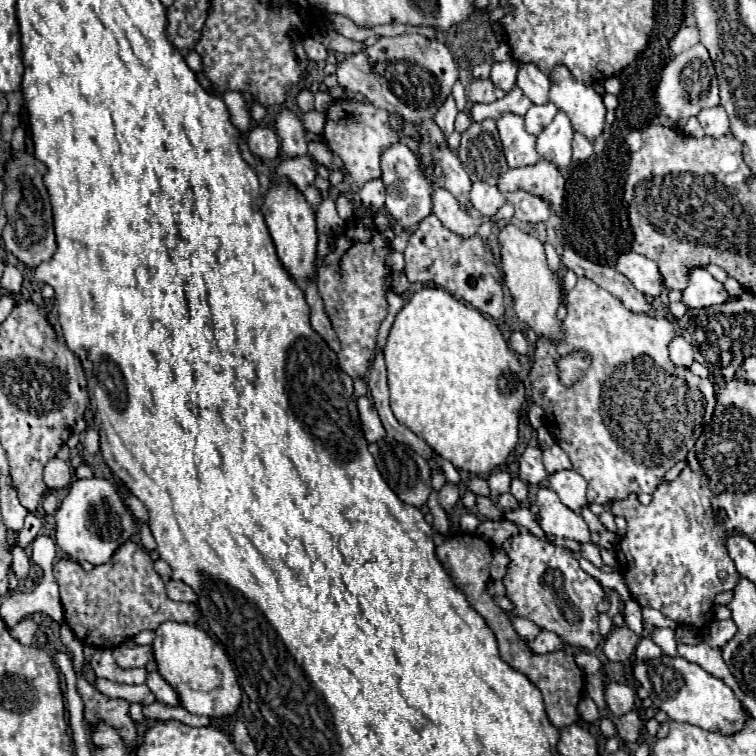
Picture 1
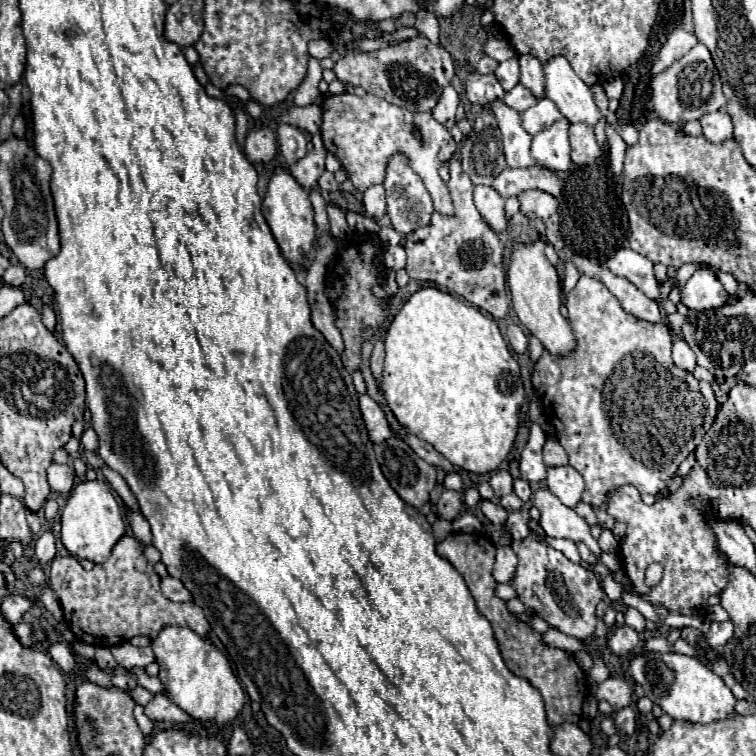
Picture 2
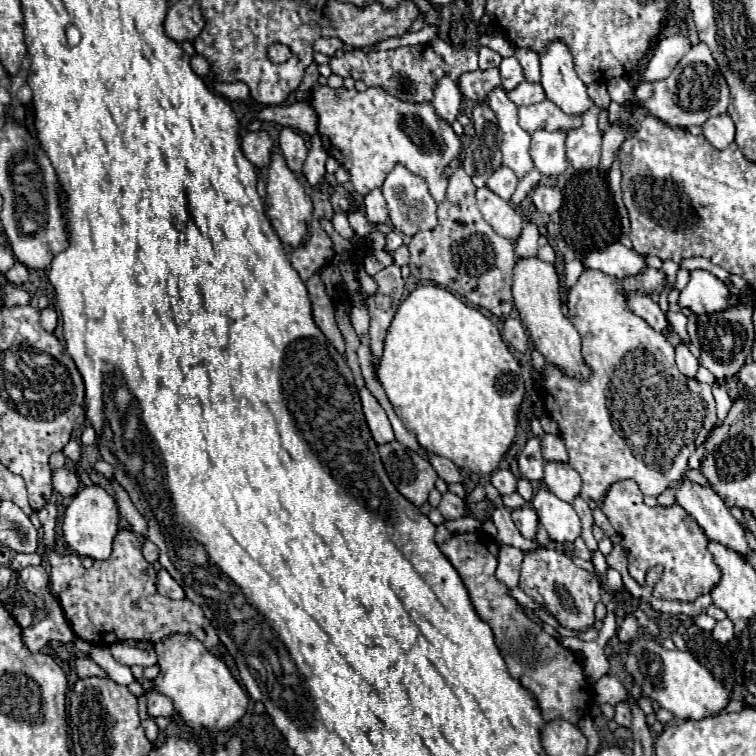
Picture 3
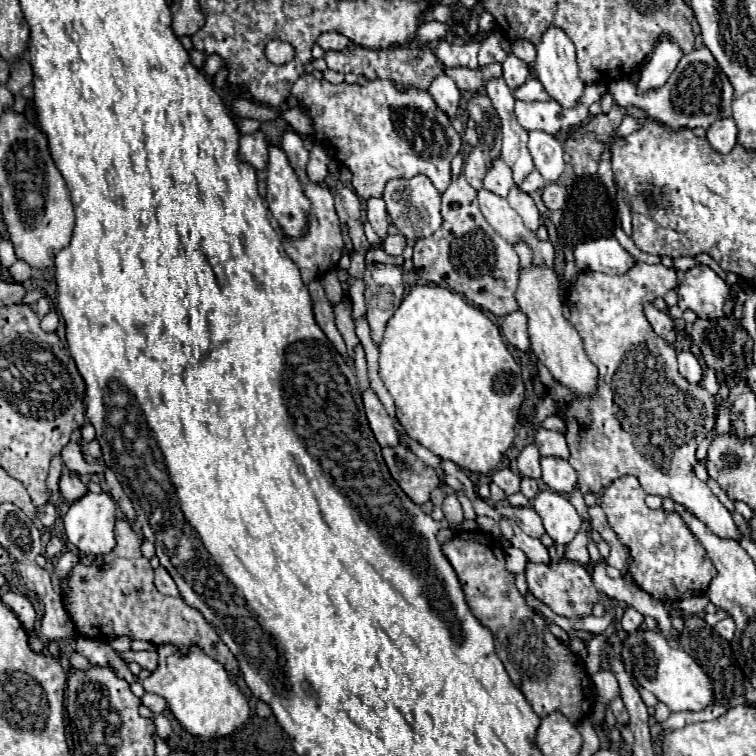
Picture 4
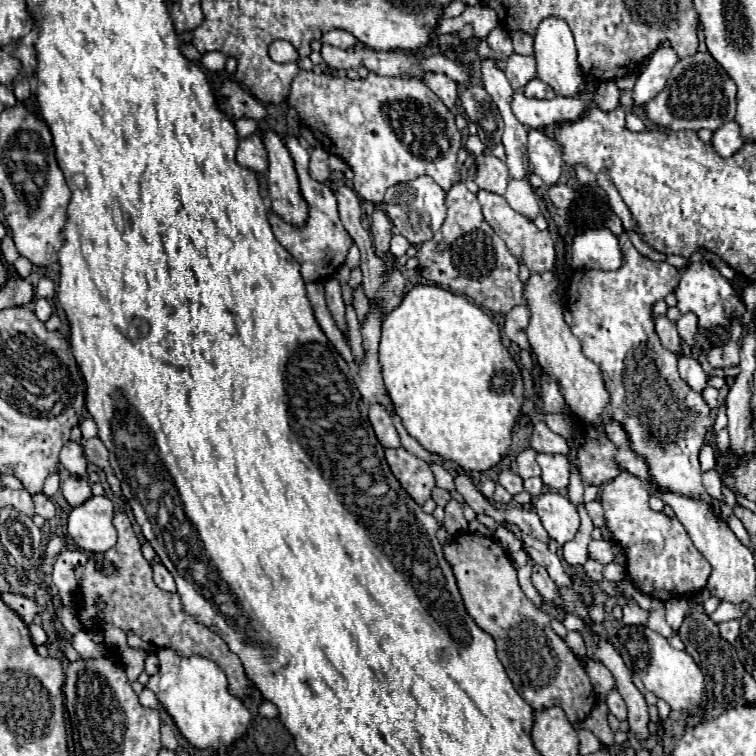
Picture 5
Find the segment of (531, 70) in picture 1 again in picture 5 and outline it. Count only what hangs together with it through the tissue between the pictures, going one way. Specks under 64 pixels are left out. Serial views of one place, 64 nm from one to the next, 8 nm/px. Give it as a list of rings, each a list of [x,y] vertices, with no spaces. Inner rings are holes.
[[[512,30],[510,36],[512,36],[512,44],[514,44],[516,54],[524,54],[524,56],[532,54],[532,36],[530,34],[526,34],[522,30]]]

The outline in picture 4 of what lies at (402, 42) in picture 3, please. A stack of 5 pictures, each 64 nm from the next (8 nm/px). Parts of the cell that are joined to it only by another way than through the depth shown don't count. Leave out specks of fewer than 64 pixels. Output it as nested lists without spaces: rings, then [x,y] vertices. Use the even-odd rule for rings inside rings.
[[[434,20],[434,22],[424,22],[422,28],[418,30],[416,38],[418,38],[418,42],[426,44],[426,42],[434,42],[438,38],[444,38],[446,32],[448,32],[448,24]]]

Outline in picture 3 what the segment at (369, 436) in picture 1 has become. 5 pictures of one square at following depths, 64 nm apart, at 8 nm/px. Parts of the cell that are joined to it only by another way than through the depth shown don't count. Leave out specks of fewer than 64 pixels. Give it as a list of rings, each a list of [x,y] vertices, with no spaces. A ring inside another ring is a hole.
[[[364,386],[360,388],[360,400],[362,400],[362,408],[364,408],[364,416],[368,422],[368,428],[374,436],[374,440],[378,444],[388,444],[394,440],[394,432],[390,426],[390,420],[384,412],[384,408],[378,404],[378,400],[372,396],[372,392]]]

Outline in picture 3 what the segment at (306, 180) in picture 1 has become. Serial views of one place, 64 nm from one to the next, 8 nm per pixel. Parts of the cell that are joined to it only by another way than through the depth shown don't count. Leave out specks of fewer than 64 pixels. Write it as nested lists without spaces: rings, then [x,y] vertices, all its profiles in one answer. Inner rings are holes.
[[[312,136],[312,148],[308,152],[308,158],[304,162],[304,176],[308,178],[308,182],[312,186],[318,186],[320,180],[324,178],[326,174],[326,161],[329,158],[328,152],[325,148],[322,148],[322,142],[318,136]]]

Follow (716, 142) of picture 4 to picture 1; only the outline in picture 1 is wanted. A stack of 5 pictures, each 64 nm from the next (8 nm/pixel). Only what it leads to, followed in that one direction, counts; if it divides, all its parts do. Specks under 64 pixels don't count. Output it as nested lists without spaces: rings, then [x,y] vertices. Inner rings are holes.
[[[722,106],[704,108],[704,112],[700,112],[698,120],[700,120],[706,136],[720,138],[720,136],[726,136],[730,132],[730,120],[728,120],[728,114]]]

